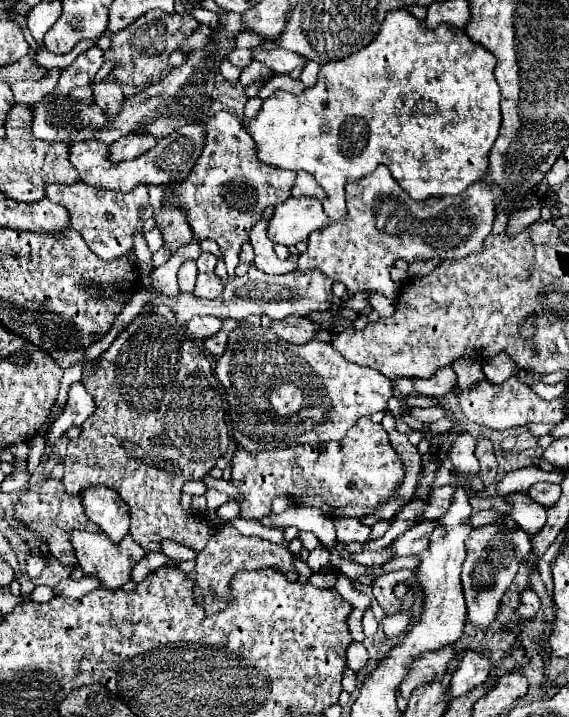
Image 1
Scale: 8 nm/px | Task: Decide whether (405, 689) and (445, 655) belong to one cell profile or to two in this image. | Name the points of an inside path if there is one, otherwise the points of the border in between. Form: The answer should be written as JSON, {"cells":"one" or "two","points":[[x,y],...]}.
{"cells":"one","points":[[422,665]]}

